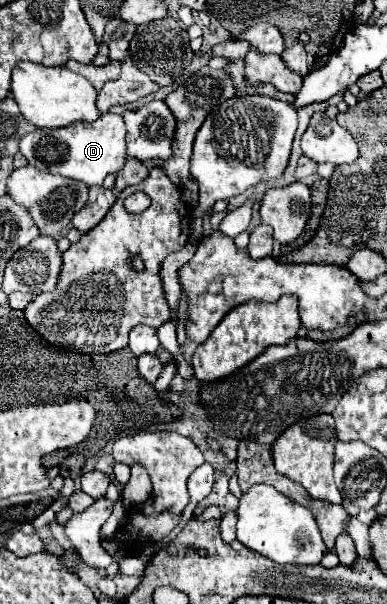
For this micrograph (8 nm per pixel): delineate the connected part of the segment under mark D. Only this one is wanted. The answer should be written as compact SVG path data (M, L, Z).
M106 112L96 122L76 122L74 126L36 130L20 140L20 152L40 170L54 172L72 180L80 180L88 186L102 186L108 174L122 170L126 160L126 126L120 114Z

